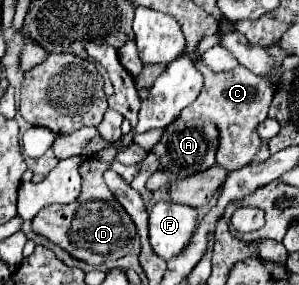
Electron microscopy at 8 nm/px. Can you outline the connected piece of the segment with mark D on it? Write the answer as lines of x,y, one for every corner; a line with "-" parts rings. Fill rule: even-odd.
86,158
80,164
80,176
82,176
82,190
78,198
70,204
50,204
42,208
36,218
32,220
32,232
48,238
52,244
60,246
64,252
68,252
72,258
82,260
86,264
108,264
122,256
126,256
132,248
132,242
136,238
134,222
118,206
114,196
110,194
108,186
104,184
102,174
110,168
110,164
98,160
98,158

